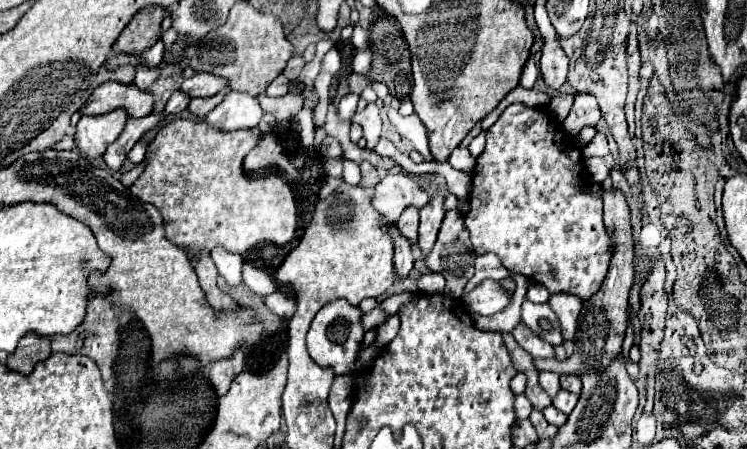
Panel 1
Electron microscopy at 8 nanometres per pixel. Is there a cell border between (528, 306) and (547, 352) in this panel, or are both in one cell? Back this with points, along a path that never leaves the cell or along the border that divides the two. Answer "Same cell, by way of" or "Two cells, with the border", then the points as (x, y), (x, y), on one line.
Two cells, with the border (521, 322), (525, 323), (541, 339), (544, 339), (553, 346)

